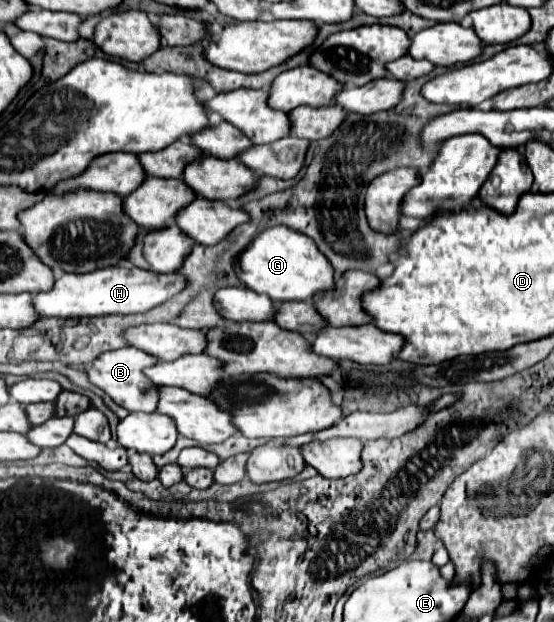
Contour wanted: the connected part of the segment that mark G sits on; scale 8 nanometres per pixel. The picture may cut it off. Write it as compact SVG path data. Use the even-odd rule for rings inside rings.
M271 227L259 233L237 257L235 271L249 289L269 295L277 305L285 301L307 301L317 293L325 293L335 287L335 271L313 239L287 227Z

